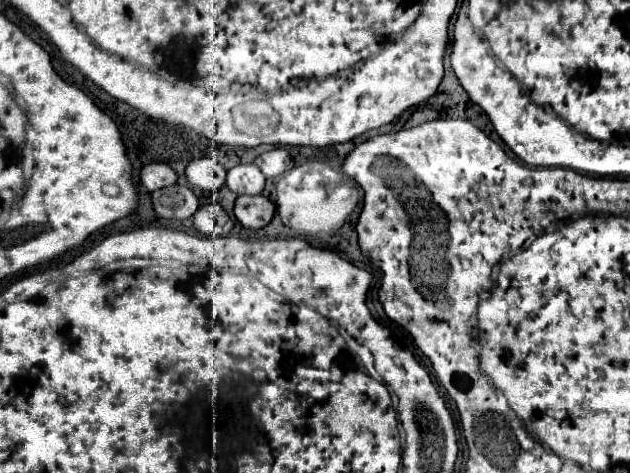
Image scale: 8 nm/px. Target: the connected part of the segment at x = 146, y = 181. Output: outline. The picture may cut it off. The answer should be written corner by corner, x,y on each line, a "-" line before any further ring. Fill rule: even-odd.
153,163
153,165
145,165
141,169
141,185
149,193
175,185
175,183
177,183
177,173
165,163

